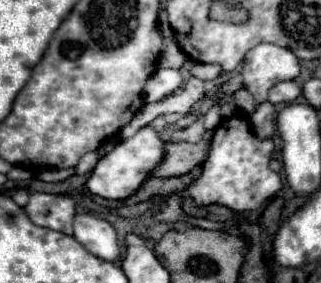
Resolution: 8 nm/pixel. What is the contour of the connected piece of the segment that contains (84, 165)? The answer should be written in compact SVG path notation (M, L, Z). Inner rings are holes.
M87 152L87 154L79 160L79 164L75 166L75 174L87 174L87 172L91 172L91 170L95 168L97 160L99 160L99 154L97 154L97 152Z

